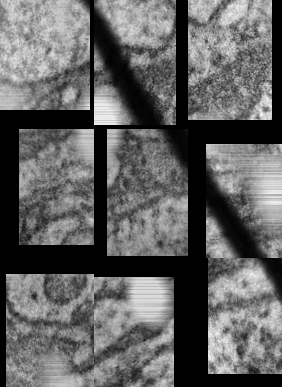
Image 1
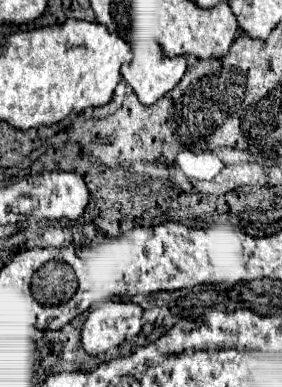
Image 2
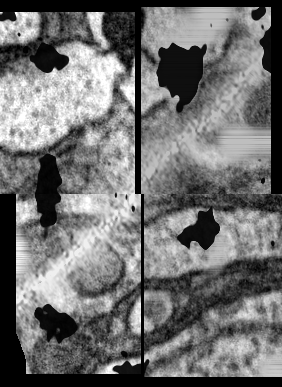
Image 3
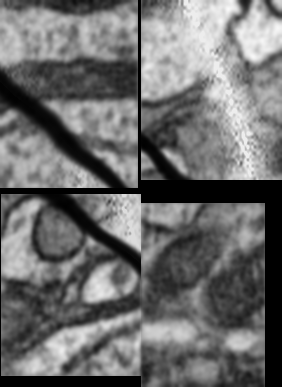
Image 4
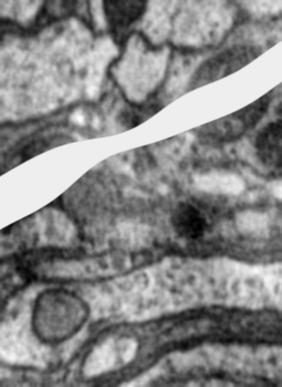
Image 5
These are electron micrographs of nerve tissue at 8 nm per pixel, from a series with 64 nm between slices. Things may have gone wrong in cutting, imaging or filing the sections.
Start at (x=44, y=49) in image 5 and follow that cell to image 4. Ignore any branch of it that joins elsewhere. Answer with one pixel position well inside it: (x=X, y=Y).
(x=171, y=47)

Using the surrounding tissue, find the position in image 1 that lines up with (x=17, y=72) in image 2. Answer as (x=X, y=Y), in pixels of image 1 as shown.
(x=13, y=31)

